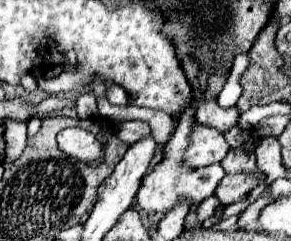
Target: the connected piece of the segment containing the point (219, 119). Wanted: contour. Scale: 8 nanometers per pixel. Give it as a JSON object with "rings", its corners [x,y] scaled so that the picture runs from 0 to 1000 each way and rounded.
{"rings":[[[711,423],[711,440],[684,440],[684,473],[670,473],[677,506],[684,515],[704,515],[704,523],[725,523],[753,548],[787,548],[801,523],[814,523],[814,490],[821,490],[821,465],[814,448],[753,448],[746,423]]]}

